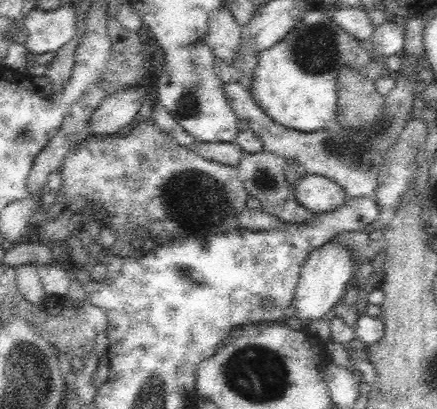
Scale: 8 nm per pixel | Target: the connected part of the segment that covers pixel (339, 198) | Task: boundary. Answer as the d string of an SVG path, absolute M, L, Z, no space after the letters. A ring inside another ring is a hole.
M314 173L300 177L295 182L292 193L298 204L314 214L333 211L348 197L345 190L336 181Z

